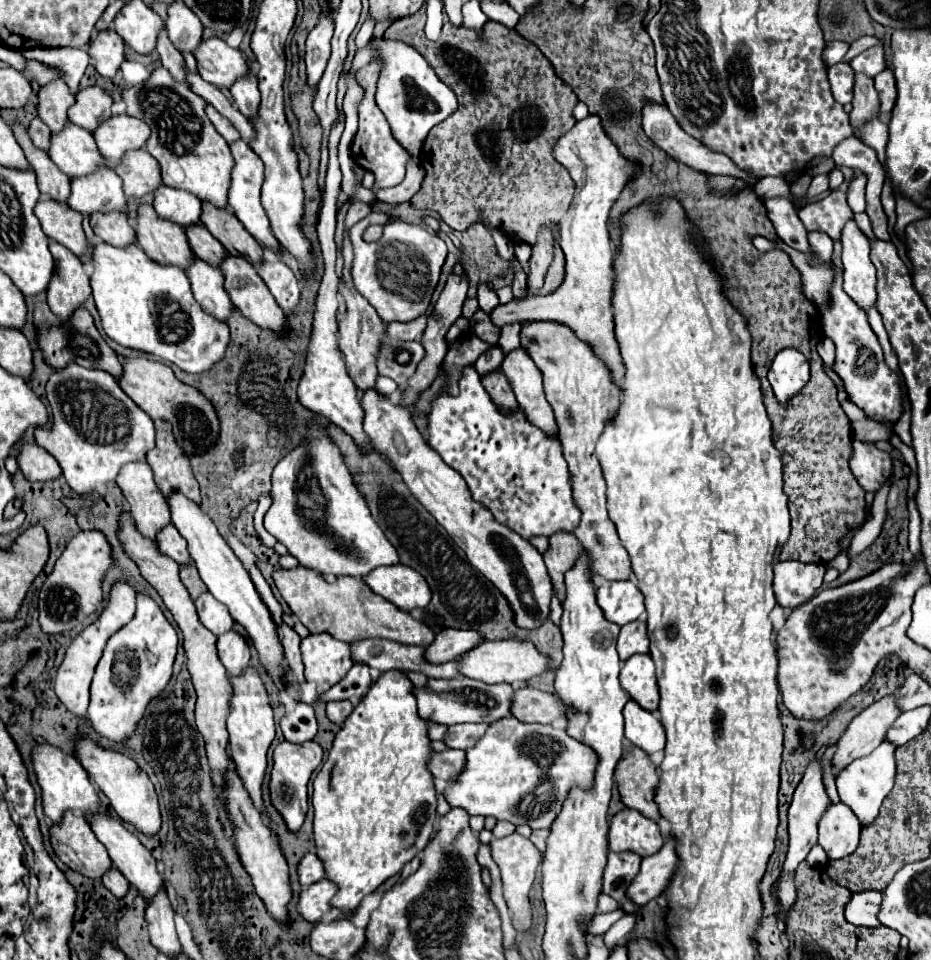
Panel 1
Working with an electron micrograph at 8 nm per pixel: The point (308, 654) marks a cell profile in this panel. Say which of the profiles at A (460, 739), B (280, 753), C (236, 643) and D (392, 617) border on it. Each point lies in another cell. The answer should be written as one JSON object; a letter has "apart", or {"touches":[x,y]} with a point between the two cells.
{"A":"apart","B":"apart","C":"apart","D":{"touches":[332,636]}}

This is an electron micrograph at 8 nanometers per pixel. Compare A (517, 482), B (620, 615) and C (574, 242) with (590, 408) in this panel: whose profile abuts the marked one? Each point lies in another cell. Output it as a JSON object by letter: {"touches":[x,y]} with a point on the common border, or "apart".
{"A":{"touches":[570,483]},"B":{"touches":[615,580]},"C":{"touches":[583,342]}}

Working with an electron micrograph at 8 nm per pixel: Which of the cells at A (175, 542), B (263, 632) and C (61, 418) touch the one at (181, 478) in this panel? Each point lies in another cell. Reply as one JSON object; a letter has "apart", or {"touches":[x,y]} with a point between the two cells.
{"A":"apart","B":{"touches":[184,495]},"C":{"touches":[154,441]}}

